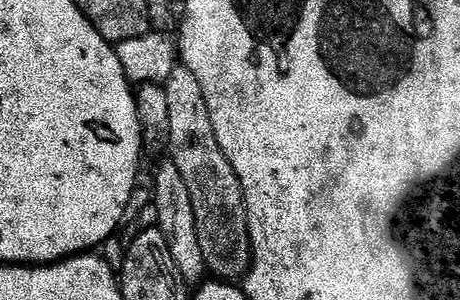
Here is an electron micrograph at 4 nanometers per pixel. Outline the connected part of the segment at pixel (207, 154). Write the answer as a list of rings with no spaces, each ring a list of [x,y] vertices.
[[[177,67],[163,87],[166,100],[170,103],[170,139],[167,142],[172,148],[170,159],[175,162],[178,171],[182,171],[182,179],[186,179],[186,187],[190,191],[198,239],[202,243],[208,273],[229,283],[239,282],[252,268],[253,258],[244,189],[234,167],[230,167],[230,159],[226,159],[222,147],[218,147],[218,139],[210,123],[210,111],[198,79],[194,79],[189,69]]]

